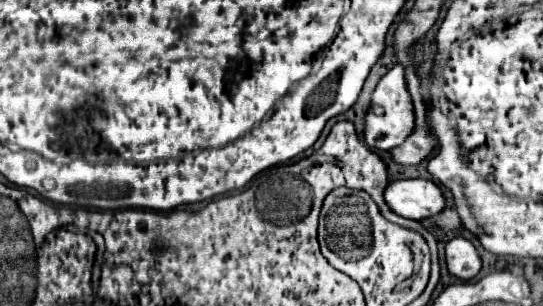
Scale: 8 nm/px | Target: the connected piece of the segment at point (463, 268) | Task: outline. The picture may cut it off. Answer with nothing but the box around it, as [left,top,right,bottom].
[446,237,482,281]

